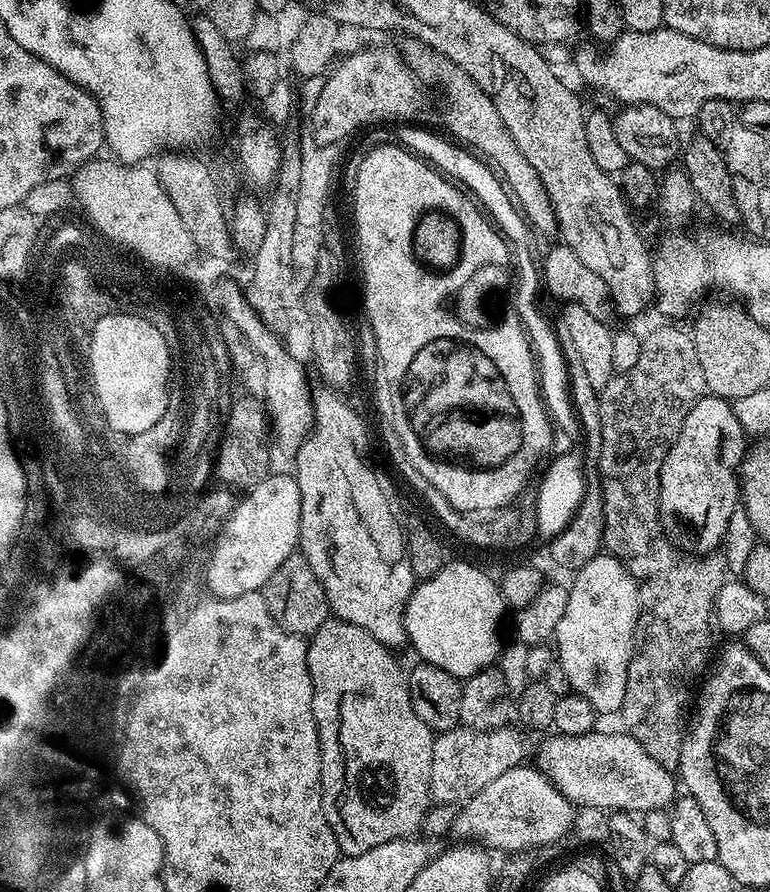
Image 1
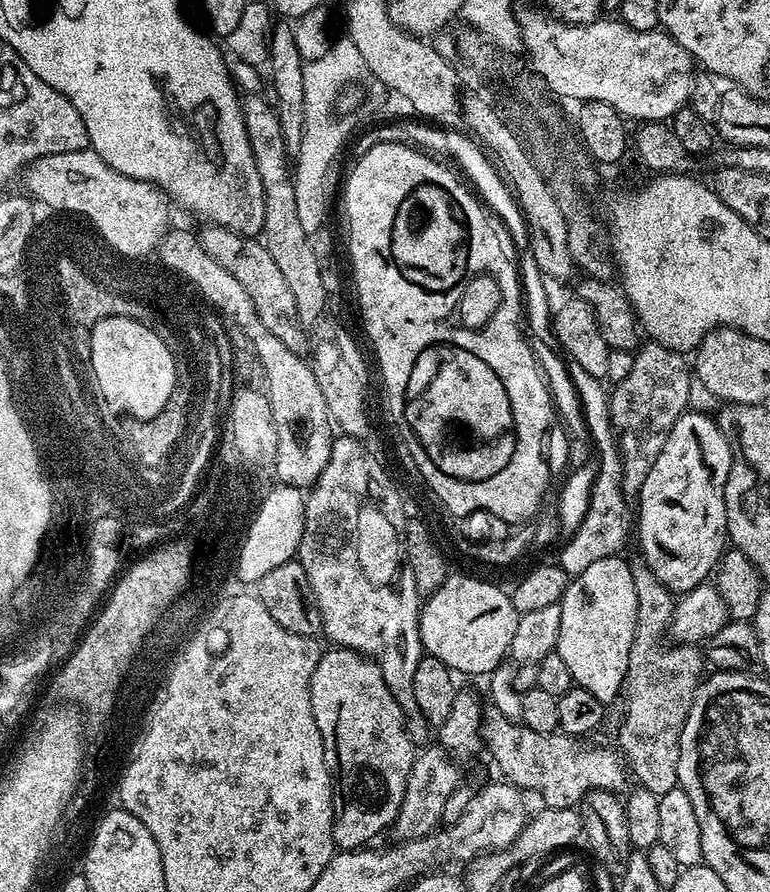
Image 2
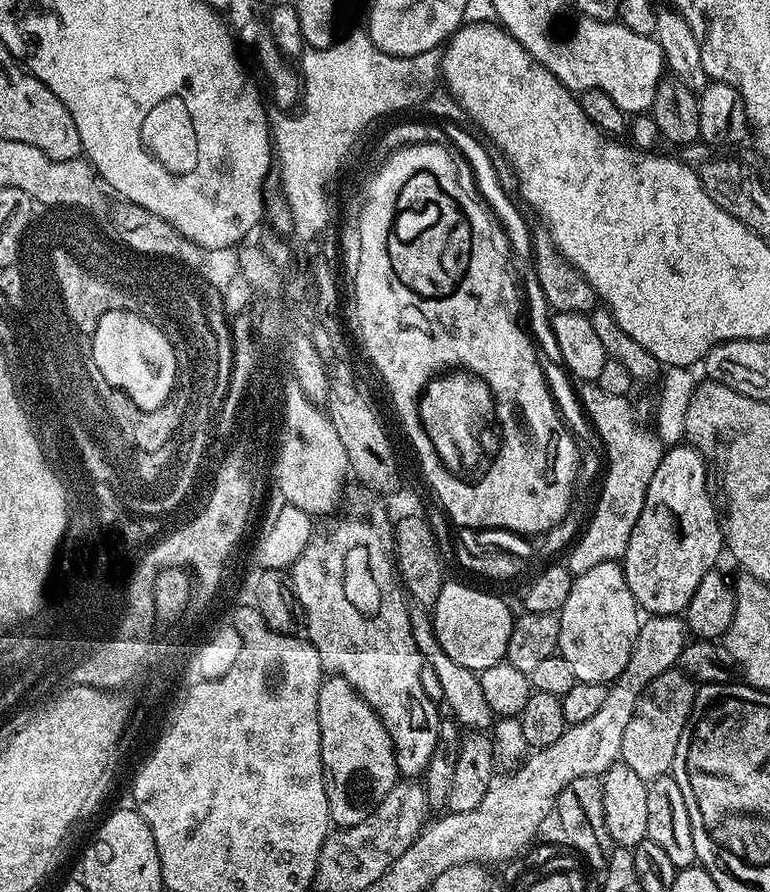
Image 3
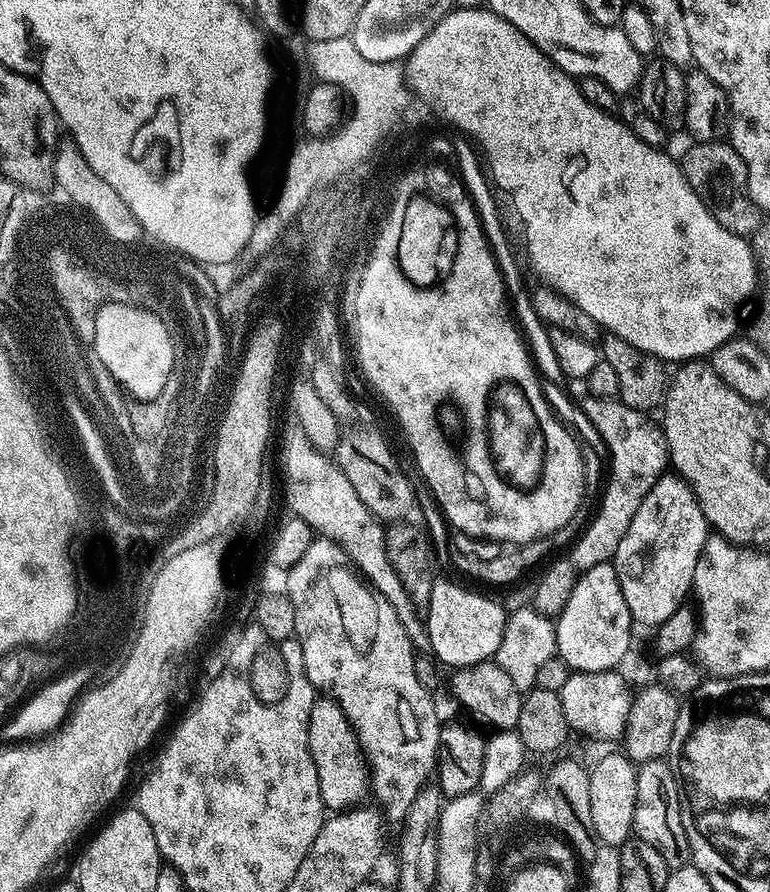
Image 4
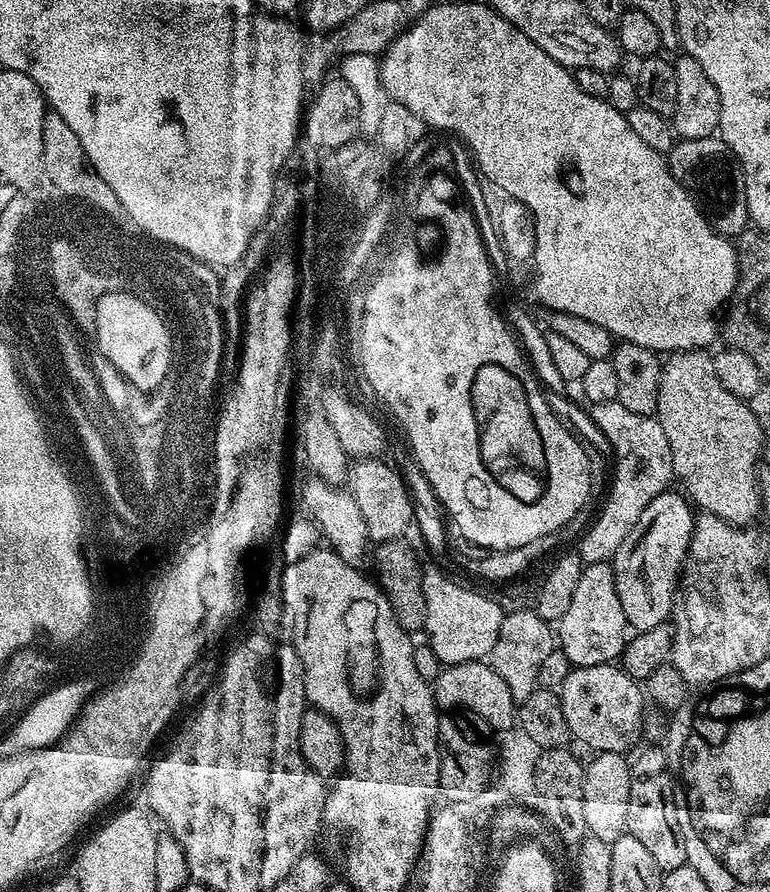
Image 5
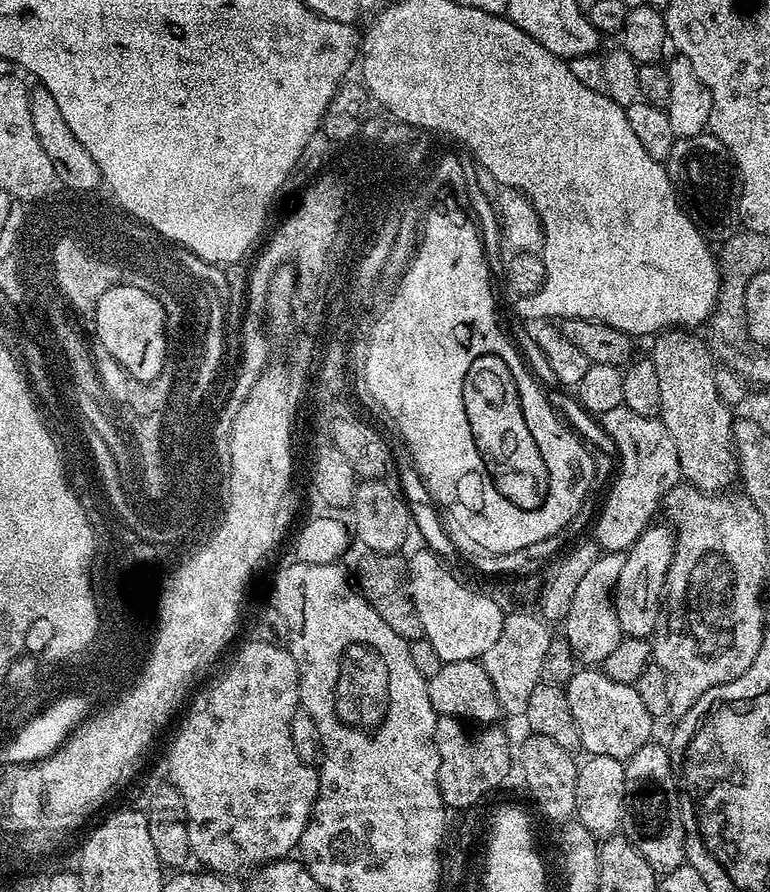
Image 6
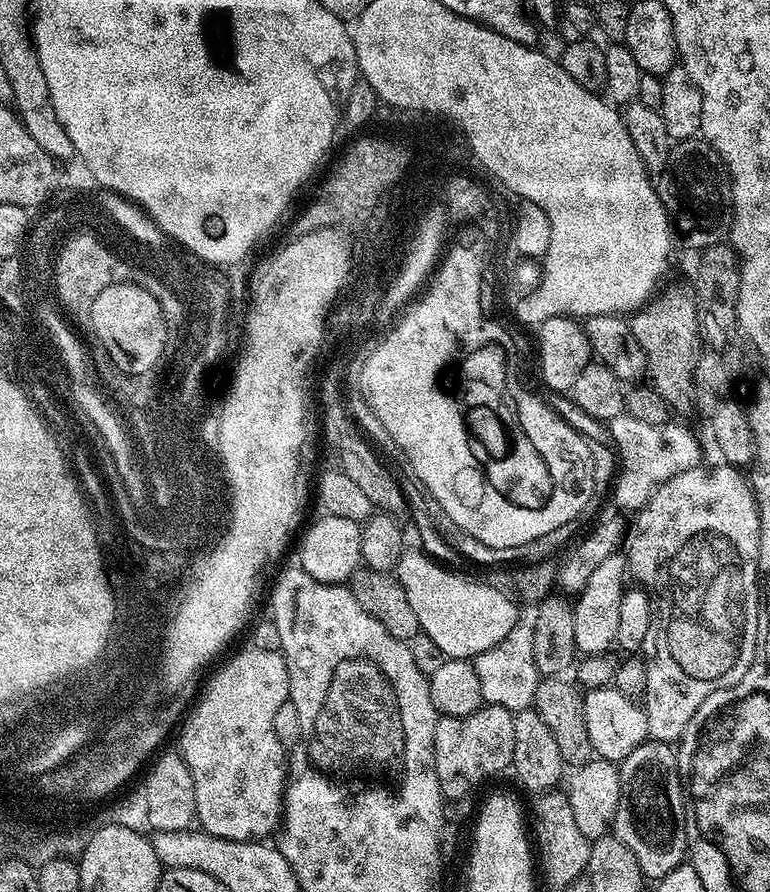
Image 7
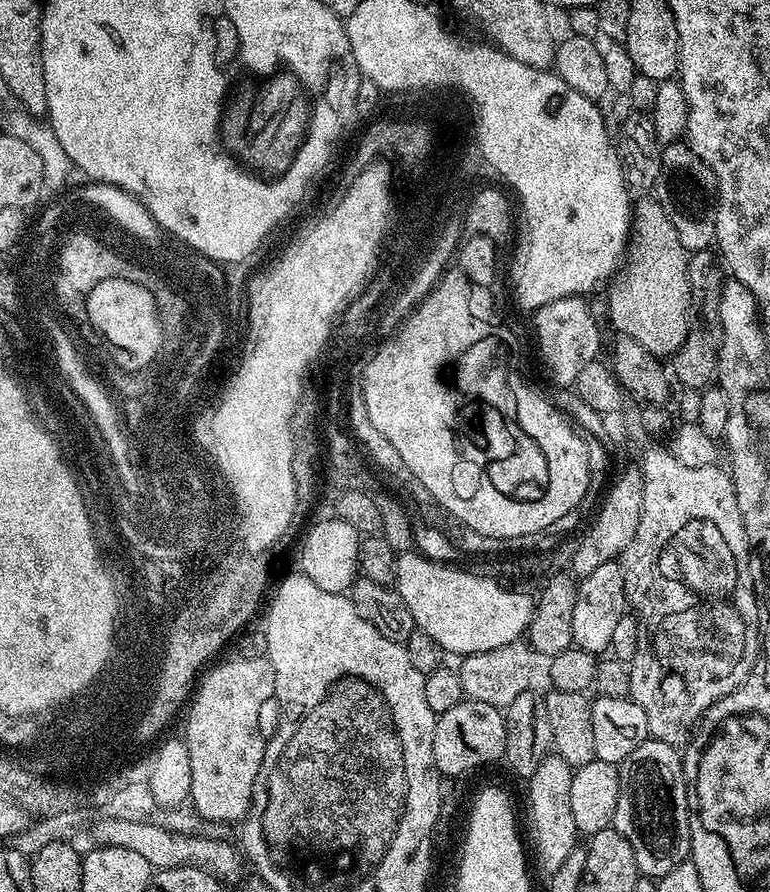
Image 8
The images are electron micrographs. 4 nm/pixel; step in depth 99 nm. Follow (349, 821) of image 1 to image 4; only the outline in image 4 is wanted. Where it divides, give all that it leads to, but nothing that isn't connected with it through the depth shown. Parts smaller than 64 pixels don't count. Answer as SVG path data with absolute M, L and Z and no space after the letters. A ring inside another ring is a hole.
M321 695L310 710L310 754L314 758L314 766L318 770L318 790L322 794L322 802L329 813L346 812L365 803L364 795L370 792L370 765L364 755L364 748L351 721L348 720L338 702L330 696Z

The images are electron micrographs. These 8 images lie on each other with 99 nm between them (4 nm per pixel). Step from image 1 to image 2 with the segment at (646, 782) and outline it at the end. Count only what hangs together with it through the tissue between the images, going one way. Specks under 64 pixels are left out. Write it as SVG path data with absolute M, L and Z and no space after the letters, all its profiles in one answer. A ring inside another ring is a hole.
M491 702L484 704L484 718L480 721L480 735L486 752L488 748L493 762L500 767L500 772L504 775L501 777L521 790L529 788L530 791L537 792L545 800L543 803L550 808L576 808L589 792L623 793L625 791L624 783L630 780L625 761L615 747L612 749L603 748L600 744L587 744L589 742L587 739L566 736L559 730L538 734L538 730L530 730L525 724L505 718L497 706Z

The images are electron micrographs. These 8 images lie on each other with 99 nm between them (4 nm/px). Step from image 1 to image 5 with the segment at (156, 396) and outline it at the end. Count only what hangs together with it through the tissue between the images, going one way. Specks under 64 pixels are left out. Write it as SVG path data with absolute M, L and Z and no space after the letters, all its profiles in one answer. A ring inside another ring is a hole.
M106 294L96 306L96 338L102 354L134 386L144 392L156 388L156 380L164 376L164 364L168 364L168 336L164 336L164 324L152 316L152 304L144 308L138 294Z

